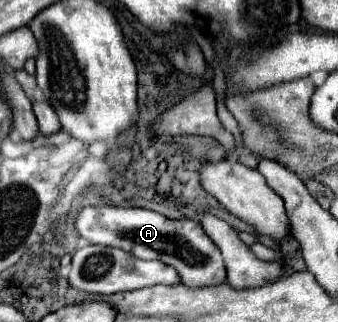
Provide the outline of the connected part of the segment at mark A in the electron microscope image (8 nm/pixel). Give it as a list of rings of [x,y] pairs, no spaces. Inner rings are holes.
[[[104,205],[84,207],[76,217],[76,229],[88,243],[118,247],[142,259],[164,261],[180,273],[182,283],[188,287],[208,287],[226,281],[226,265],[220,249],[202,231],[202,225],[192,219],[174,221],[150,209]]]

